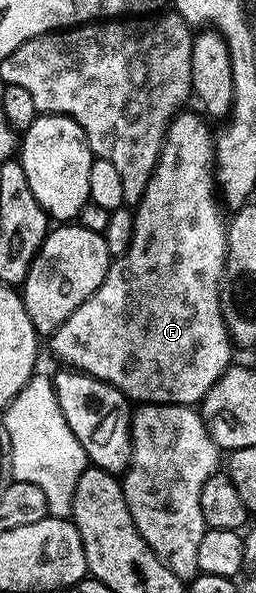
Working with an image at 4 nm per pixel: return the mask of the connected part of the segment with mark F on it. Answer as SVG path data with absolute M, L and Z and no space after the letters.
M178 112L177 116L169 122L169 130L165 132L165 144L162 145L161 153L157 157L157 166L153 168L151 179L133 214L135 231L127 251L110 264L107 275L95 291L95 295L91 295L82 305L75 307L75 311L71 311L69 318L48 338L49 345L53 348L54 355L61 360L62 366L78 369L80 373L86 373L95 379L111 383L133 403L196 406L205 398L207 391L211 391L213 384L221 378L221 374L226 369L230 368L231 362L234 360L232 357L235 346L229 339L229 331L225 328L225 316L221 310L221 289L225 275L225 256L229 250L227 247L229 231L226 218L224 216L221 218L221 205L217 202L216 183L218 184L218 182L214 177L215 133L209 130L208 123L210 124L210 122L200 112L197 112L198 114L185 112Z

